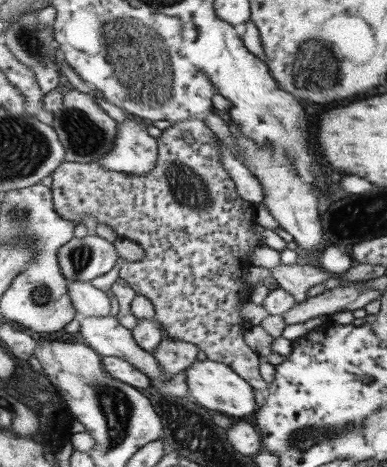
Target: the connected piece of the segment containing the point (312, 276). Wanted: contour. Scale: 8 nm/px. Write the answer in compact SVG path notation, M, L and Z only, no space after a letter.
M279 264L279 266L275 266L270 270L273 278L277 280L277 284L295 296L299 304L308 299L307 292L313 286L333 278L333 274L329 274L329 271L323 266L318 268L309 264L291 264L289 266Z

